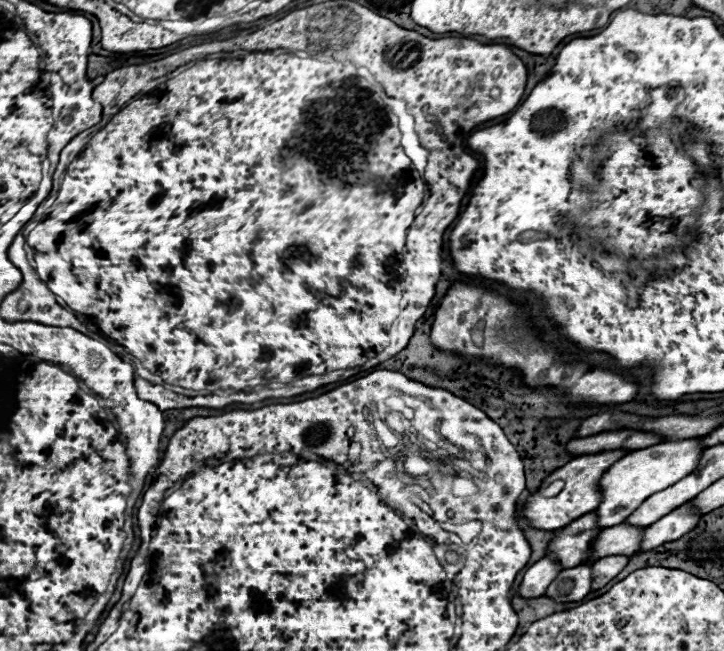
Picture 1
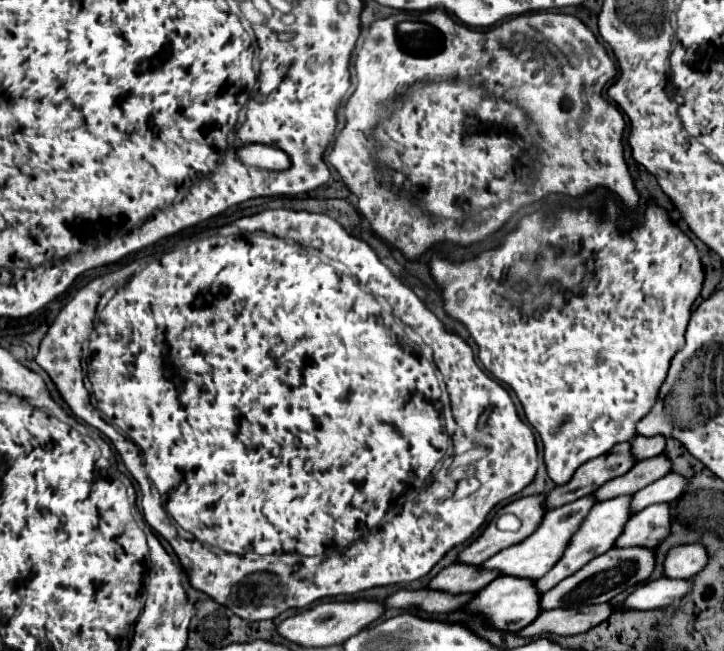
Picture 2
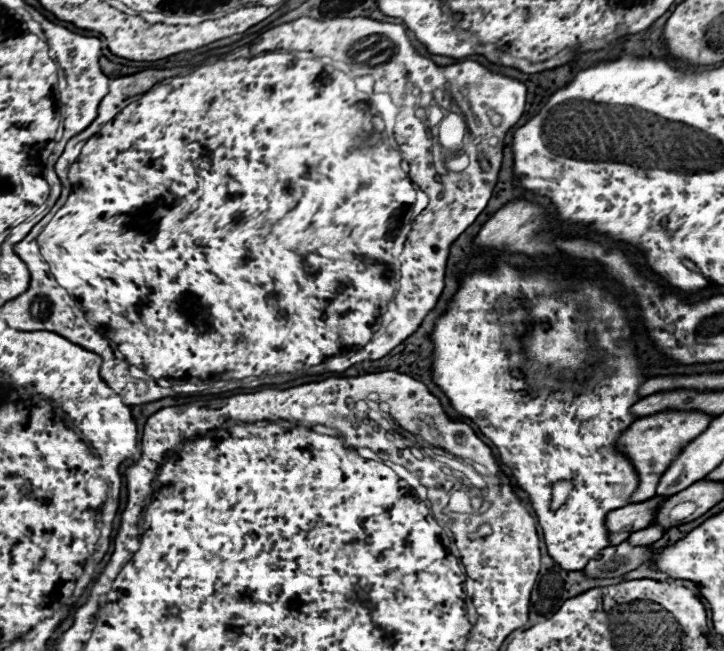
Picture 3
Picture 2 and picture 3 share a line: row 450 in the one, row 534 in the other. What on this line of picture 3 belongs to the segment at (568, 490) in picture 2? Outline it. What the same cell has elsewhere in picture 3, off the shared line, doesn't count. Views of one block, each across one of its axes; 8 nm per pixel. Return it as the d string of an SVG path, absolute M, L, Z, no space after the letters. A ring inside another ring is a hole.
M654 496L646 502L638 502L638 504L628 504L622 506L620 510L612 510L608 512L604 524L610 532L610 542L612 544L620 544L624 540L628 540L628 536L636 530L644 530L644 526L648 526L656 514L656 506L658 502L662 502L666 496Z

